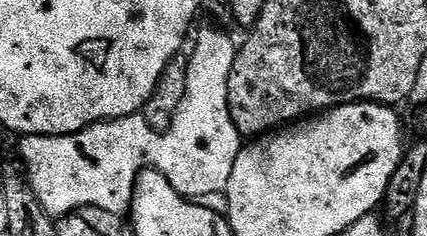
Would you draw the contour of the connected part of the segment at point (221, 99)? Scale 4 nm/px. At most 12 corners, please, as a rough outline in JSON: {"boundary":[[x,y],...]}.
{"boundary":[[196,29],[167,132],[144,115],[20,142],[43,210],[130,211],[144,168],[224,192],[238,41]]}

